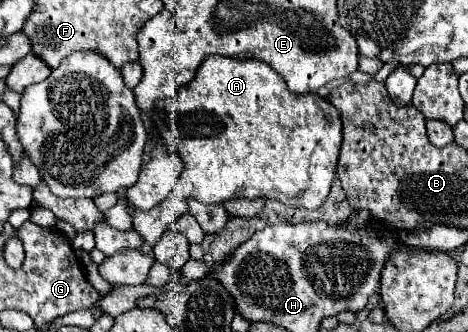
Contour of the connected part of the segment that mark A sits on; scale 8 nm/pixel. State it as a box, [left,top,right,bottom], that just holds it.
[127,56,342,258]

